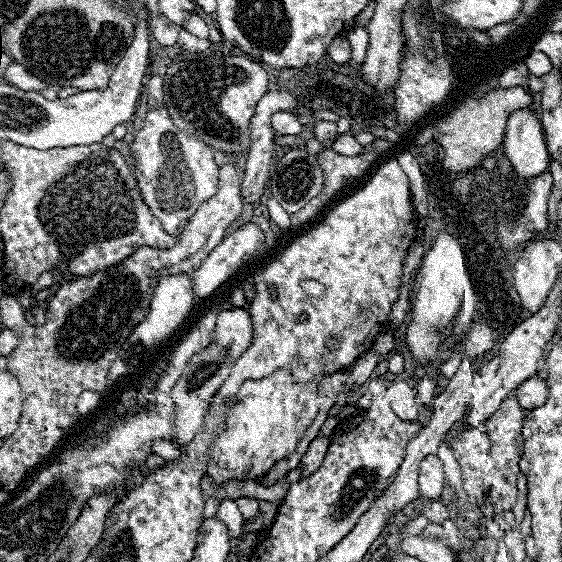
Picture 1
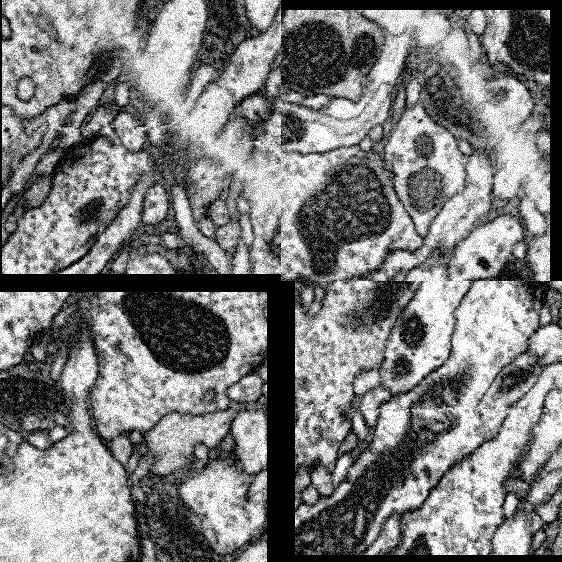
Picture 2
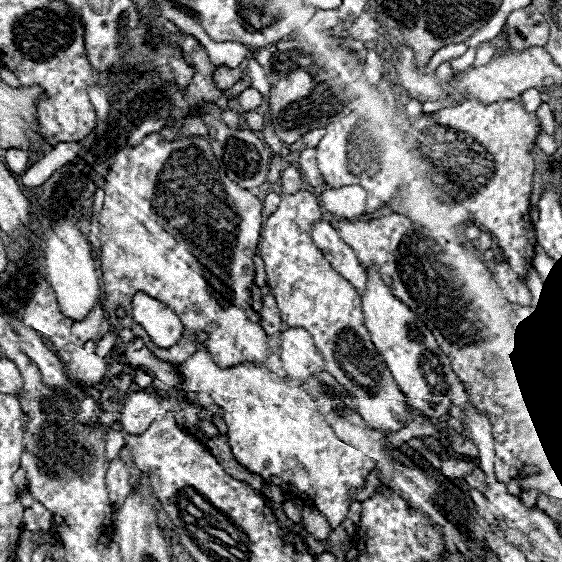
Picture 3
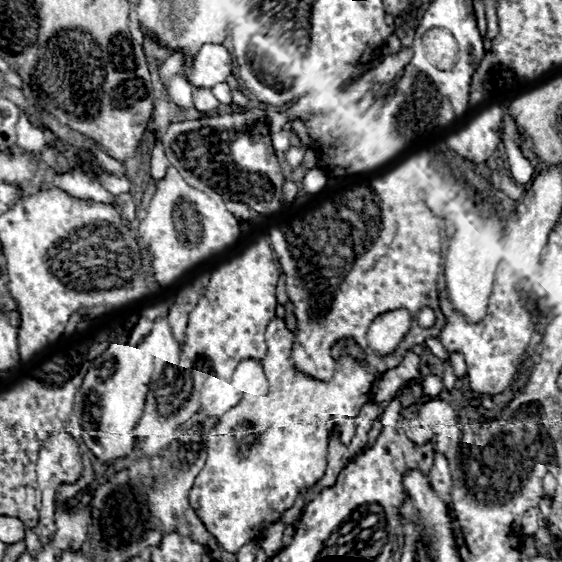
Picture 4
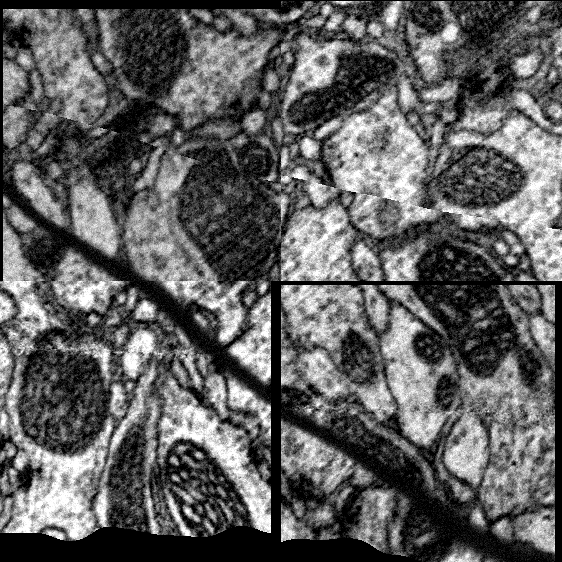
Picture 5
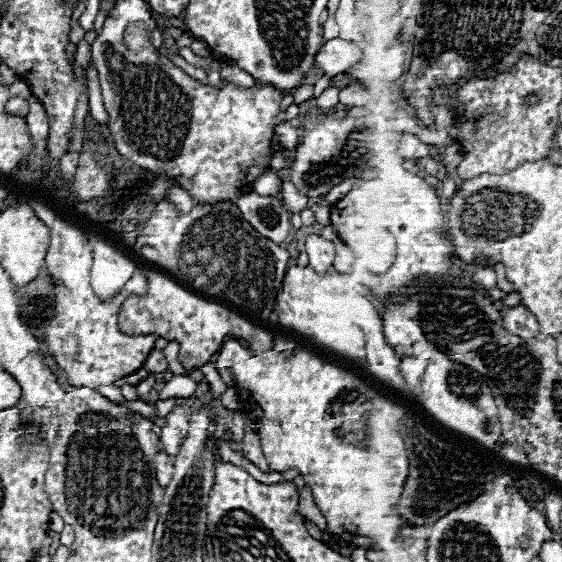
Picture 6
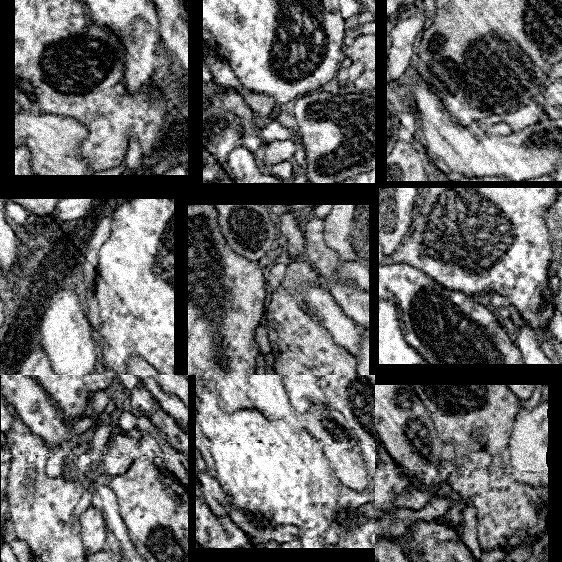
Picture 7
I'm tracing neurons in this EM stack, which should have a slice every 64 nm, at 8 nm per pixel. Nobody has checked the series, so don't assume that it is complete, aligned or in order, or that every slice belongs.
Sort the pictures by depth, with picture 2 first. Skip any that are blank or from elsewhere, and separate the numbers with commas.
2, 1, 7, 3, 4, 5, 6

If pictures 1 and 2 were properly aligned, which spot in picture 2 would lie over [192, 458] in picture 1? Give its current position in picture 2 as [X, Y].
[490, 464]

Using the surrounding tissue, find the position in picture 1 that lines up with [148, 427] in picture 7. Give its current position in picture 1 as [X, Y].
[377, 371]

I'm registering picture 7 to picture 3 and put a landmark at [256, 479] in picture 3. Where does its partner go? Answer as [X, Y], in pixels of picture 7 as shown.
[241, 512]

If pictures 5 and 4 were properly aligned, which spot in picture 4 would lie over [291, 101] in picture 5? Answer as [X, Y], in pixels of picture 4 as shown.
[273, 179]

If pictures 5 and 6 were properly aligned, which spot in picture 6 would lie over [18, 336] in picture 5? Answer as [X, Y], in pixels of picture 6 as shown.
[57, 417]

